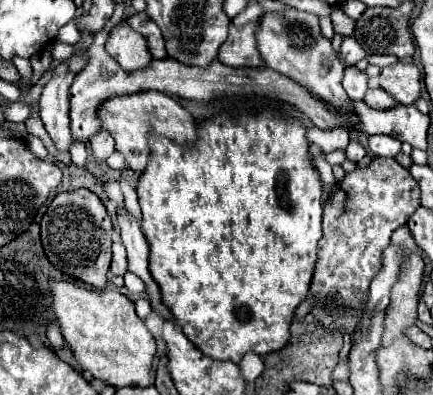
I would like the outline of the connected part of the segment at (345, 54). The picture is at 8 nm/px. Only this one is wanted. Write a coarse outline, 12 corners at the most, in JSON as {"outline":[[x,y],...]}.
{"outline":[[353,36],[343,37],[339,57],[347,65],[355,65],[365,51]]}

